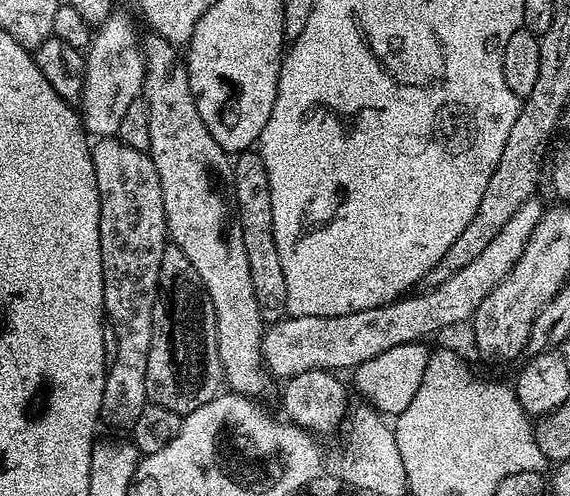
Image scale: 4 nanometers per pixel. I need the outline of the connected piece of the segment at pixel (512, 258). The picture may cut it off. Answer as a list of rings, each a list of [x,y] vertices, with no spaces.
[[[538,197],[525,200],[517,212],[513,212],[512,218],[505,223],[505,228],[489,240],[489,245],[483,249],[481,256],[473,260],[473,264],[465,264],[456,269],[456,274],[451,274],[436,290],[431,290],[428,294],[423,294],[420,298],[411,298],[404,296],[396,301],[389,302],[385,306],[369,308],[368,310],[356,310],[354,314],[342,314],[332,318],[322,318],[321,316],[301,316],[284,318],[274,324],[268,325],[263,331],[263,364],[267,368],[267,373],[279,380],[291,378],[294,374],[300,374],[306,370],[330,370],[340,372],[339,370],[350,371],[356,366],[360,366],[365,360],[373,360],[373,356],[381,356],[381,352],[389,352],[389,348],[397,348],[401,344],[410,342],[422,343],[423,338],[430,334],[435,334],[438,330],[443,330],[446,326],[451,326],[454,322],[463,322],[474,319],[477,308],[481,308],[481,300],[509,276],[509,272],[521,260],[525,252],[525,244],[529,244],[529,236],[533,236],[533,228],[541,220],[545,206],[539,203]]]

